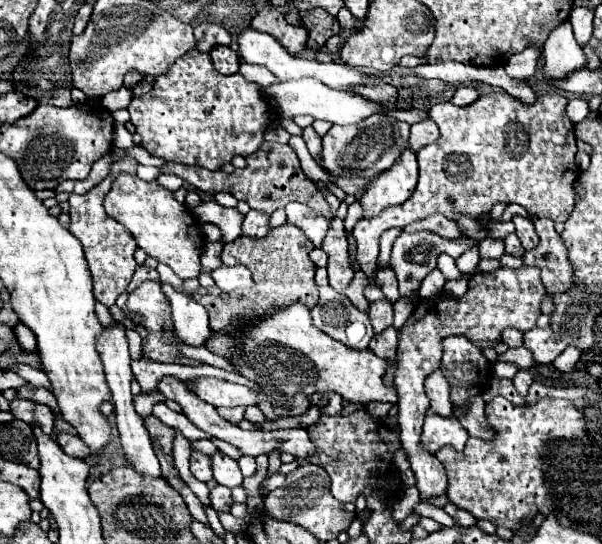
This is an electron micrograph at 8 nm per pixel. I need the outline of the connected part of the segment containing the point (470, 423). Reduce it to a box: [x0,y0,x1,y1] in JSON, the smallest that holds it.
[453,396,495,440]

